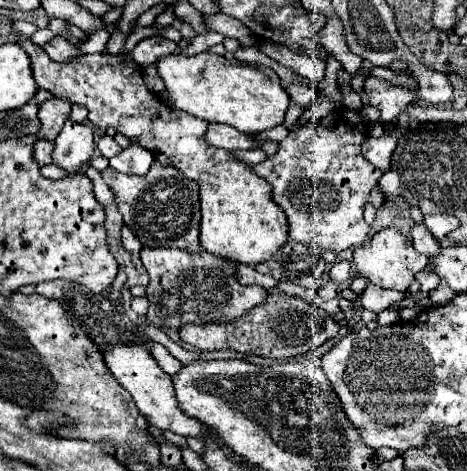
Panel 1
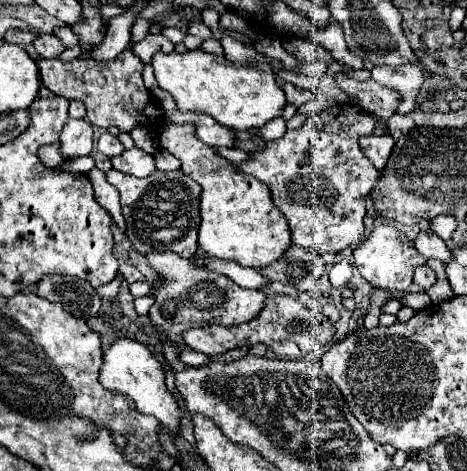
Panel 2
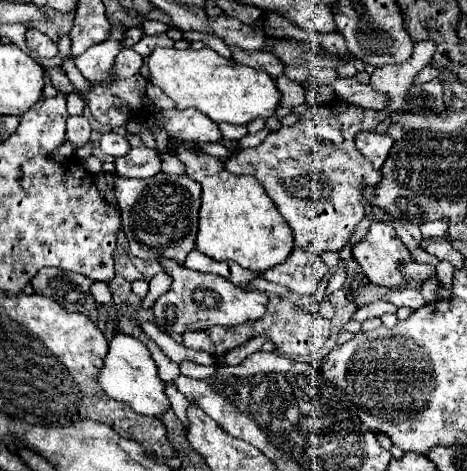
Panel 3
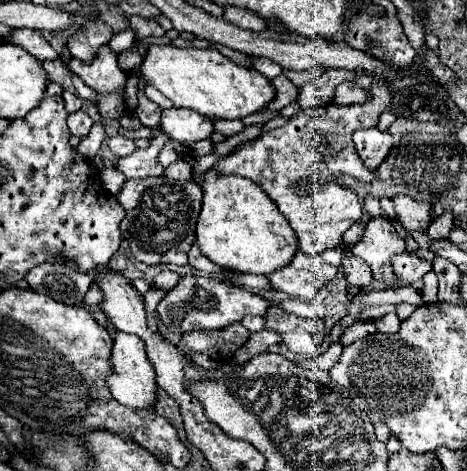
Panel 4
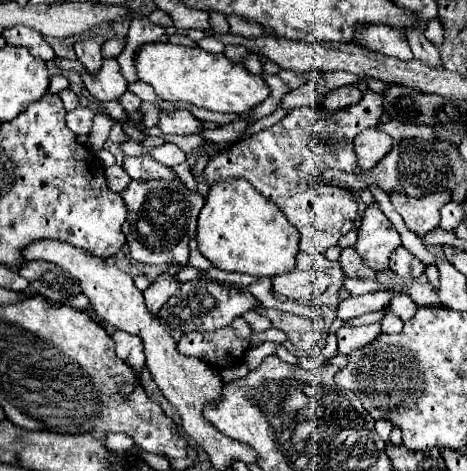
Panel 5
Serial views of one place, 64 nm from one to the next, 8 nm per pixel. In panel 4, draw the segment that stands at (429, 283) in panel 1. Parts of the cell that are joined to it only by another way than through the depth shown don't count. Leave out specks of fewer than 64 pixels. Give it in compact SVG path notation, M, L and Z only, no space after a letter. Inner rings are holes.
M402 252L402 254L396 254L392 258L392 268L394 268L394 274L404 280L404 282L418 282L422 280L422 276L432 270L432 264L424 258L418 258L414 254L408 254L408 252Z

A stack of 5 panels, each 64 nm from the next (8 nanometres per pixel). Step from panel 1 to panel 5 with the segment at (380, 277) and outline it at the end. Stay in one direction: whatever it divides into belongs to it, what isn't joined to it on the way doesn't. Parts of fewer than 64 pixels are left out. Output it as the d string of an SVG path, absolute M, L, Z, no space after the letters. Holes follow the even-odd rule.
M372 202L364 214L358 228L356 252L362 256L364 264L372 270L386 270L388 258L396 246L400 246L400 234L392 226L392 222L384 216L378 202Z

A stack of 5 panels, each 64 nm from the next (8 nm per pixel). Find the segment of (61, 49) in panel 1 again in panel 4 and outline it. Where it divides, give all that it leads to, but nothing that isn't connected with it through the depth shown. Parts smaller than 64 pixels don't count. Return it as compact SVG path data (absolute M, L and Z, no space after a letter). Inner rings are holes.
M14 28L8 36L6 36L8 42L16 44L16 46L22 46L26 52L30 52L32 56L36 56L38 60L54 60L56 58L56 52L54 48L42 38L40 32L36 30L30 30L30 28Z

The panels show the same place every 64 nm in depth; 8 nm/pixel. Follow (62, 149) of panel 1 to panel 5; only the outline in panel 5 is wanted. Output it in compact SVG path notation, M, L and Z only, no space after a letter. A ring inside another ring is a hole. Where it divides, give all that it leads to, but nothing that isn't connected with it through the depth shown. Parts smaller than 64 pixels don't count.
M78 106L66 114L66 124L74 134L90 134L94 112L88 106Z

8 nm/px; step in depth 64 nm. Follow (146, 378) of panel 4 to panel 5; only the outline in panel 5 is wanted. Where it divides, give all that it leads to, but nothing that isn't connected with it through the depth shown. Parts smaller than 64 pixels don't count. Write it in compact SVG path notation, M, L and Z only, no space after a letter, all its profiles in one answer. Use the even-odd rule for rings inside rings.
M116 330L112 336L110 336L116 344L116 354L130 366L134 368L136 372L142 370L144 366L144 348L142 348L142 340L138 336L132 336L132 334L126 334L126 332L120 332Z

